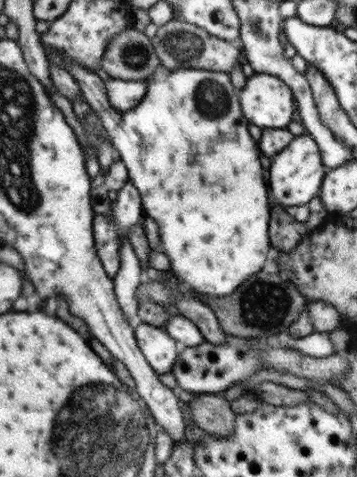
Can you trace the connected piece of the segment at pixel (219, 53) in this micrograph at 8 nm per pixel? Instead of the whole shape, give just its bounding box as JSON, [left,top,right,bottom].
[151,18,241,74]

